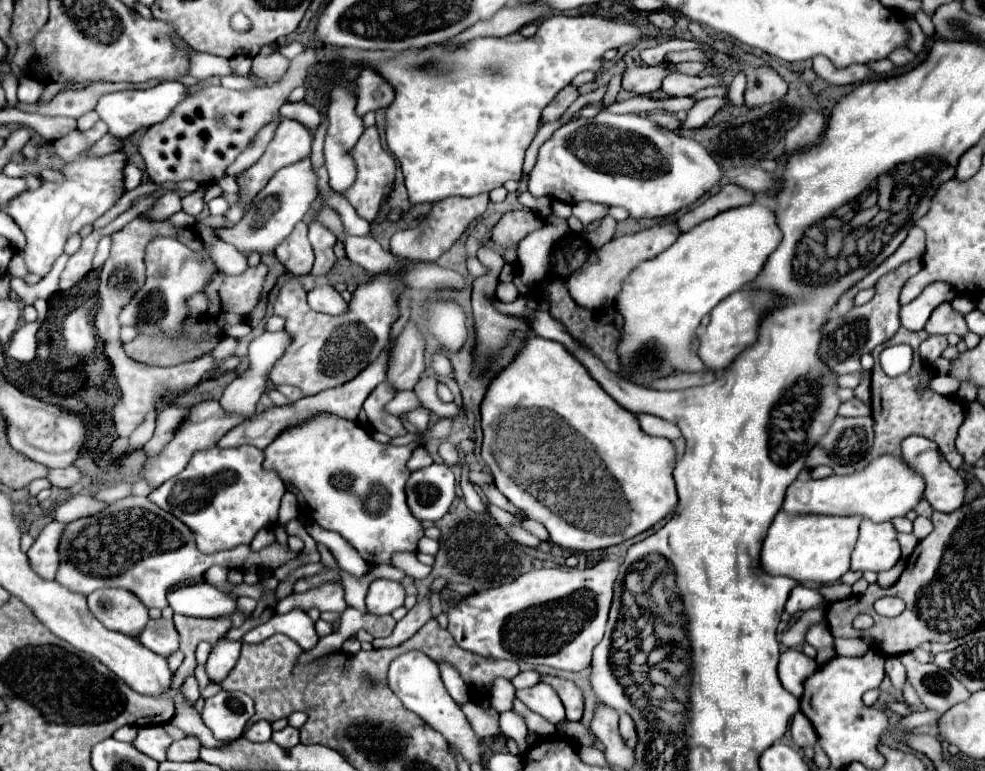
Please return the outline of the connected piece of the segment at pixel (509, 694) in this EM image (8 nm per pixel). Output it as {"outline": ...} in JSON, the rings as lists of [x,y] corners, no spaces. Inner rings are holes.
{"outline":[[[504,678],[496,680],[496,684],[494,684],[492,692],[490,692],[490,704],[498,712],[506,712],[512,706],[514,698],[516,698],[516,690],[512,688],[512,682],[504,680]]]}

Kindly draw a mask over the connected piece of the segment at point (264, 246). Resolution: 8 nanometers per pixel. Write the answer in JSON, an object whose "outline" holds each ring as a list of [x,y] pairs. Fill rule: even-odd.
{"outline":[[[304,158],[296,164],[290,164],[282,170],[278,170],[270,182],[254,196],[252,210],[230,230],[220,232],[220,238],[234,244],[244,256],[250,252],[274,252],[274,248],[294,230],[294,226],[304,218],[304,214],[310,210],[312,202],[318,196],[318,176],[312,168],[312,160]]]}

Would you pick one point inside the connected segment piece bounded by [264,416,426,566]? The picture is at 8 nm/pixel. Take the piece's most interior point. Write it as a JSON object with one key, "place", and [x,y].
{"place":[344,480]}

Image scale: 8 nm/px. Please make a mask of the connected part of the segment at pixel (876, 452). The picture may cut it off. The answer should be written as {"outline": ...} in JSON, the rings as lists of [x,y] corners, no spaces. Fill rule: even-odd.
{"outline":[[[900,328],[896,332],[896,336],[892,336],[888,342],[876,346],[872,350],[874,356],[874,368],[872,368],[872,418],[874,418],[874,448],[872,448],[872,456],[882,456],[882,454],[900,454],[900,442],[912,434],[918,436],[928,436],[932,440],[936,440],[940,452],[944,454],[944,458],[958,468],[960,466],[960,454],[954,448],[954,440],[956,440],[956,432],[960,428],[960,424],[964,422],[964,404],[958,396],[942,396],[930,390],[930,380],[934,378],[934,370],[922,362],[920,354],[916,352],[916,348],[920,346],[922,340],[926,340],[928,334],[926,330],[920,332],[910,332],[906,328]],[[894,344],[910,344],[914,348],[914,364],[910,368],[908,374],[890,378],[884,374],[884,370],[880,368],[878,356],[884,348],[894,346]]]}

